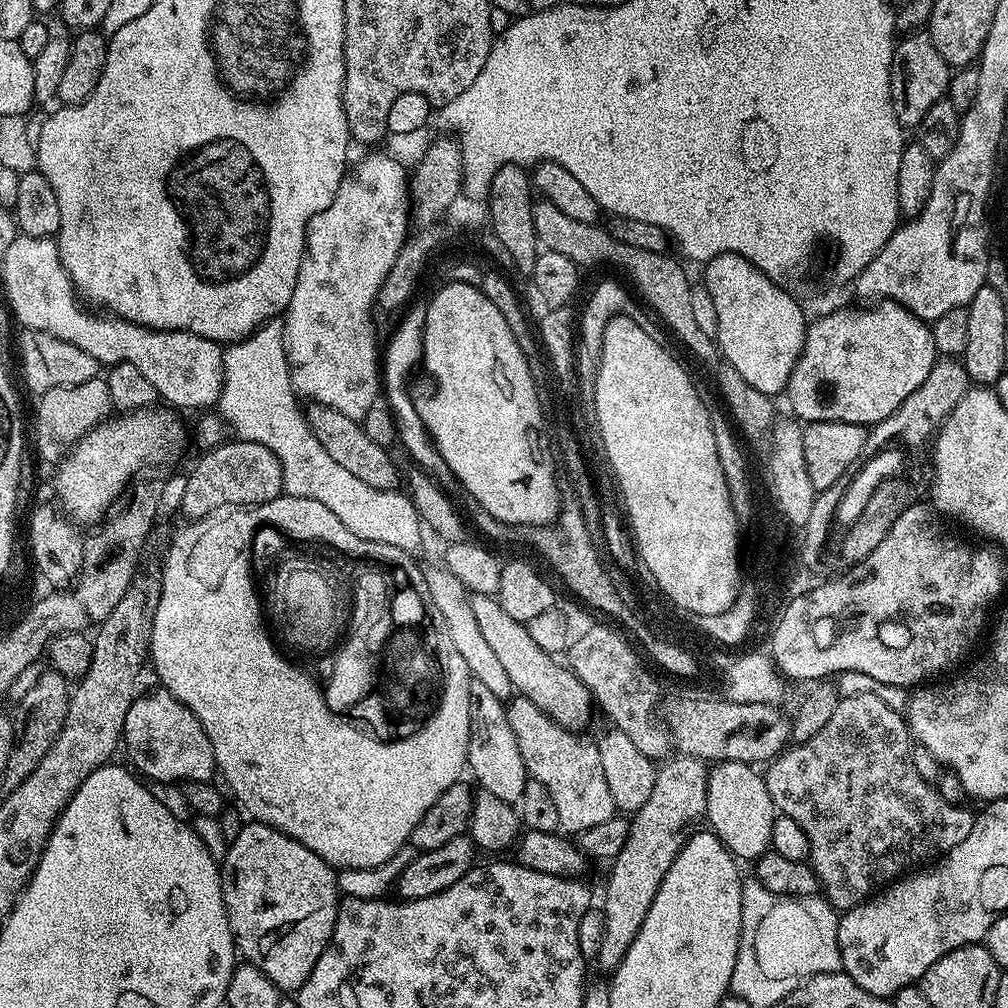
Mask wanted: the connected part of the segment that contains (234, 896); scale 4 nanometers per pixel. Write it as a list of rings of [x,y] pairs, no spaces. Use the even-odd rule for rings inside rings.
[[[248,822],[245,828],[237,830],[236,837],[231,837],[220,864],[220,881],[232,940],[237,953],[262,970],[281,993],[295,993],[304,985],[306,978],[310,978],[310,970],[314,970],[314,962],[318,962],[322,950],[326,950],[330,942],[342,899],[336,887],[337,875],[337,869],[314,854],[314,850],[268,824]]]

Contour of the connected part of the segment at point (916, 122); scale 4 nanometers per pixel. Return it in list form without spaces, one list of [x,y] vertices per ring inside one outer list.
[[[917,30],[903,37],[892,49],[892,69],[890,70],[890,94],[894,114],[901,126],[919,126],[926,112],[948,95],[950,66],[938,54],[927,31]]]

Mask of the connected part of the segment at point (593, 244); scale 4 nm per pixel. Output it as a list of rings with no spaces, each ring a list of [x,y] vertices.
[[[546,199],[533,203],[532,208],[534,230],[539,243],[547,251],[554,254],[566,254],[566,258],[570,258],[570,262],[574,262],[581,270],[596,268],[600,263],[613,264],[614,267],[621,268],[636,283],[641,298],[664,319],[663,327],[669,333],[672,331],[698,359],[717,359],[718,348],[713,337],[702,334],[702,330],[698,330],[698,321],[694,319],[690,299],[694,287],[693,281],[688,281],[683,268],[685,265],[675,255],[672,257],[672,254],[650,253],[646,250],[635,249],[634,246],[624,245],[608,236],[603,227],[586,222],[574,222],[574,218],[562,214],[558,206],[554,206]]]

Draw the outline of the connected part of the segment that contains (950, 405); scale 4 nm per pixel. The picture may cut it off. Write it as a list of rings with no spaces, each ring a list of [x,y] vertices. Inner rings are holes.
[[[937,359],[936,364],[926,374],[926,380],[910,394],[910,398],[906,398],[906,402],[902,402],[902,406],[898,406],[898,410],[894,410],[894,414],[890,414],[890,418],[882,418],[882,422],[868,428],[866,443],[862,445],[862,451],[859,452],[858,458],[854,458],[852,468],[857,470],[870,462],[875,455],[893,443],[891,440],[905,440],[908,444],[920,444],[928,435],[931,437],[947,420],[949,413],[965,396],[969,387],[968,375],[959,359]]]

